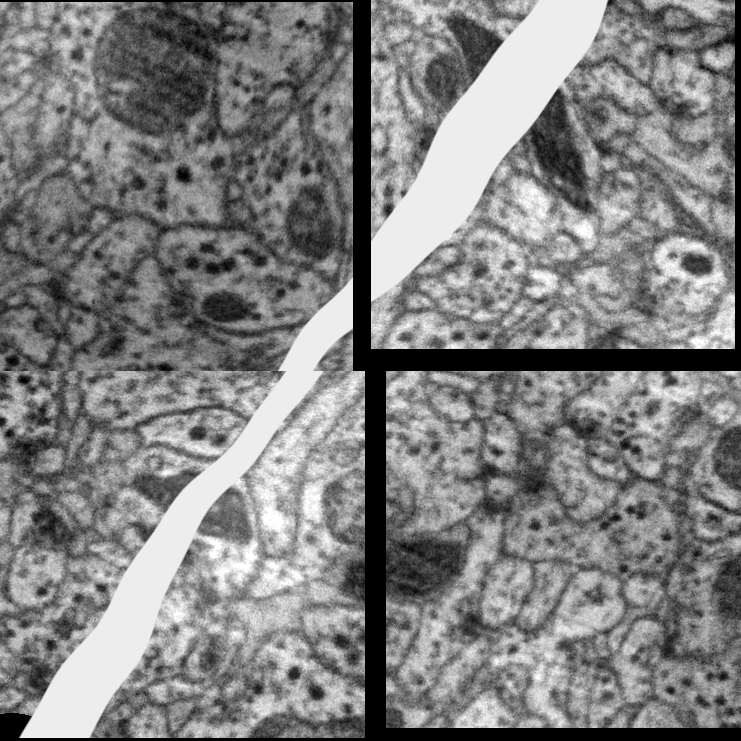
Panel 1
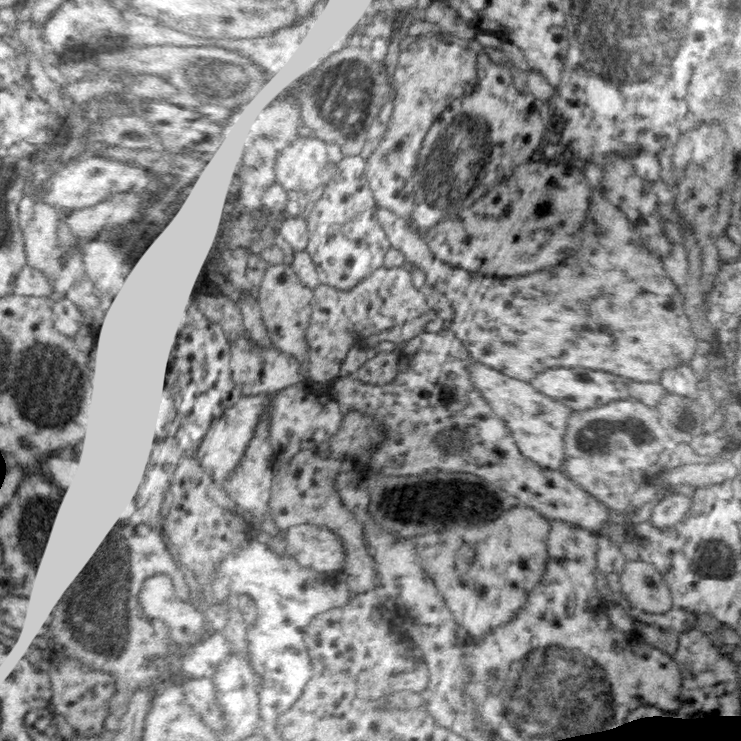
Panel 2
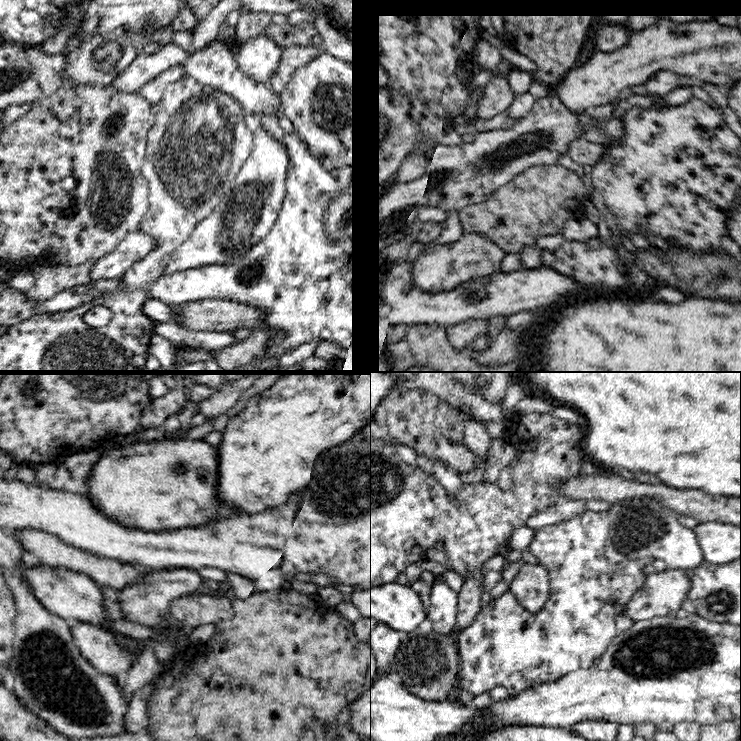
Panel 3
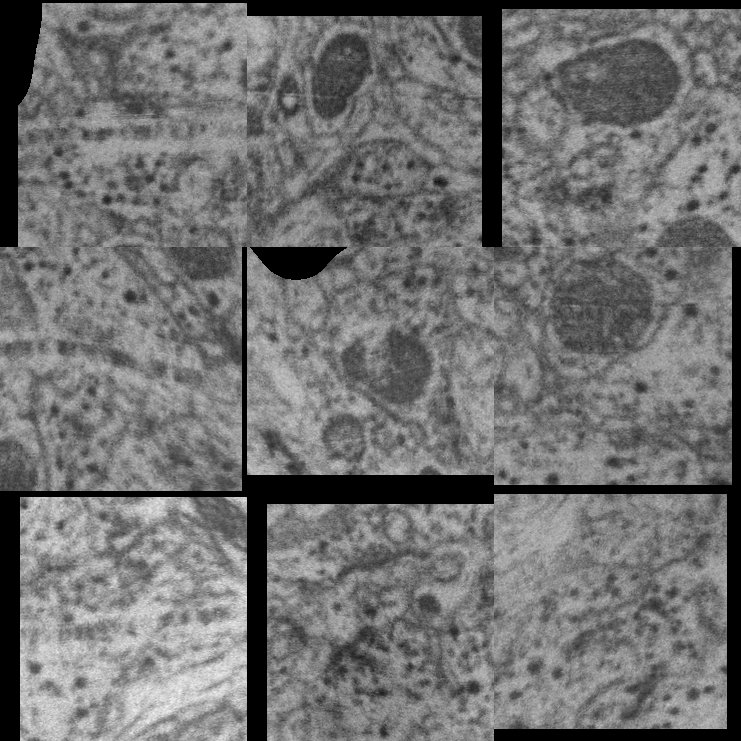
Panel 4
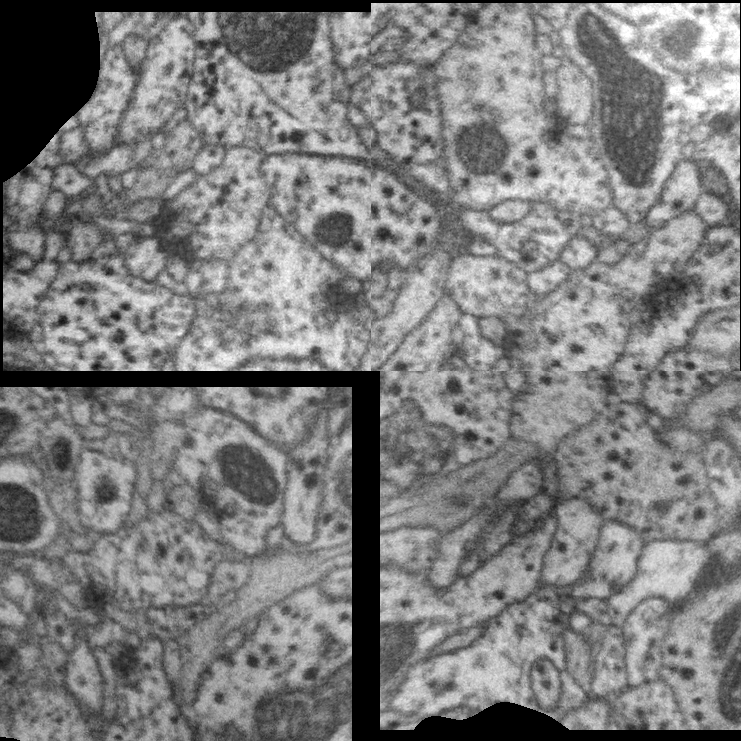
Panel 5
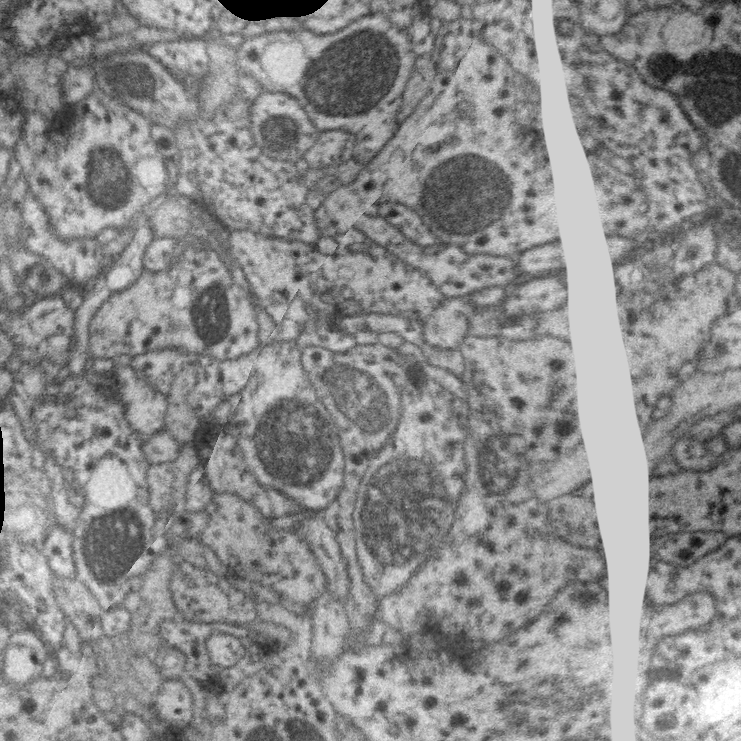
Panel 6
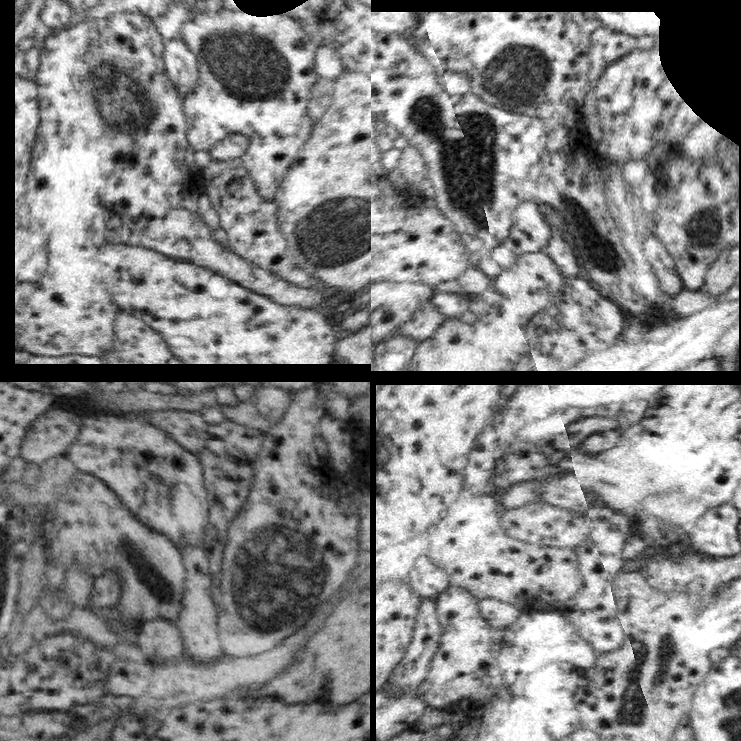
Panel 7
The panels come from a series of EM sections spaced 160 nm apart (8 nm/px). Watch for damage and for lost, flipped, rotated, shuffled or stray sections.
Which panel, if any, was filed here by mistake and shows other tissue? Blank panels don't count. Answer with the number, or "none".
3

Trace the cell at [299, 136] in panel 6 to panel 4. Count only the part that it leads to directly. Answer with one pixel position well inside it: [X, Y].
[542, 114]

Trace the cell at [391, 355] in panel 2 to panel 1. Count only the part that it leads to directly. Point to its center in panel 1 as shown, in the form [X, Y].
[455, 406]

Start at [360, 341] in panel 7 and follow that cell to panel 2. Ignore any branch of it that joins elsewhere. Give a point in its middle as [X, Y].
[385, 299]

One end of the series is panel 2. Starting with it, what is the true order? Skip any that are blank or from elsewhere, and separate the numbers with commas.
2, 1, 5, 7, 4, 6

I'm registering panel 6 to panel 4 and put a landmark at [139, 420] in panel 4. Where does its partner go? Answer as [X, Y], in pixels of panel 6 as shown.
[404, 372]

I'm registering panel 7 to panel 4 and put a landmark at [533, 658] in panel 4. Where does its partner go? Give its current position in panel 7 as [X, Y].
[468, 629]

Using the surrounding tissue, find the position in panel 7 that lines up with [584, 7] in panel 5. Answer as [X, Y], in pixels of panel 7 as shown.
[419, 101]

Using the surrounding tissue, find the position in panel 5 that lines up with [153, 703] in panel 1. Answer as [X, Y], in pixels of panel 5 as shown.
[157, 632]

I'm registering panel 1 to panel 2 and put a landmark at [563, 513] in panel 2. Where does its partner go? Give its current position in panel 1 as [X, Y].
[268, 591]

